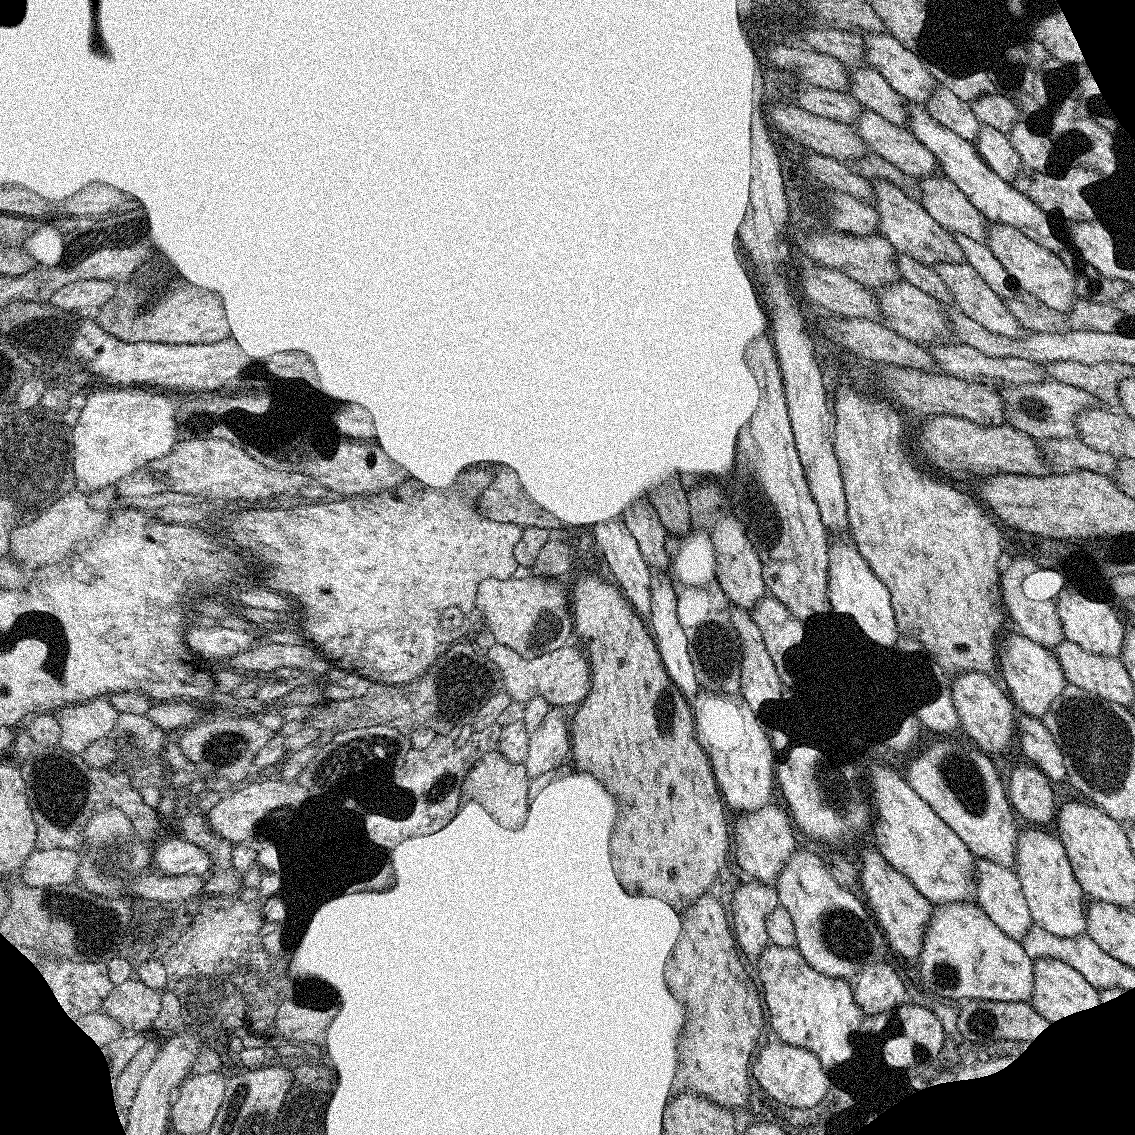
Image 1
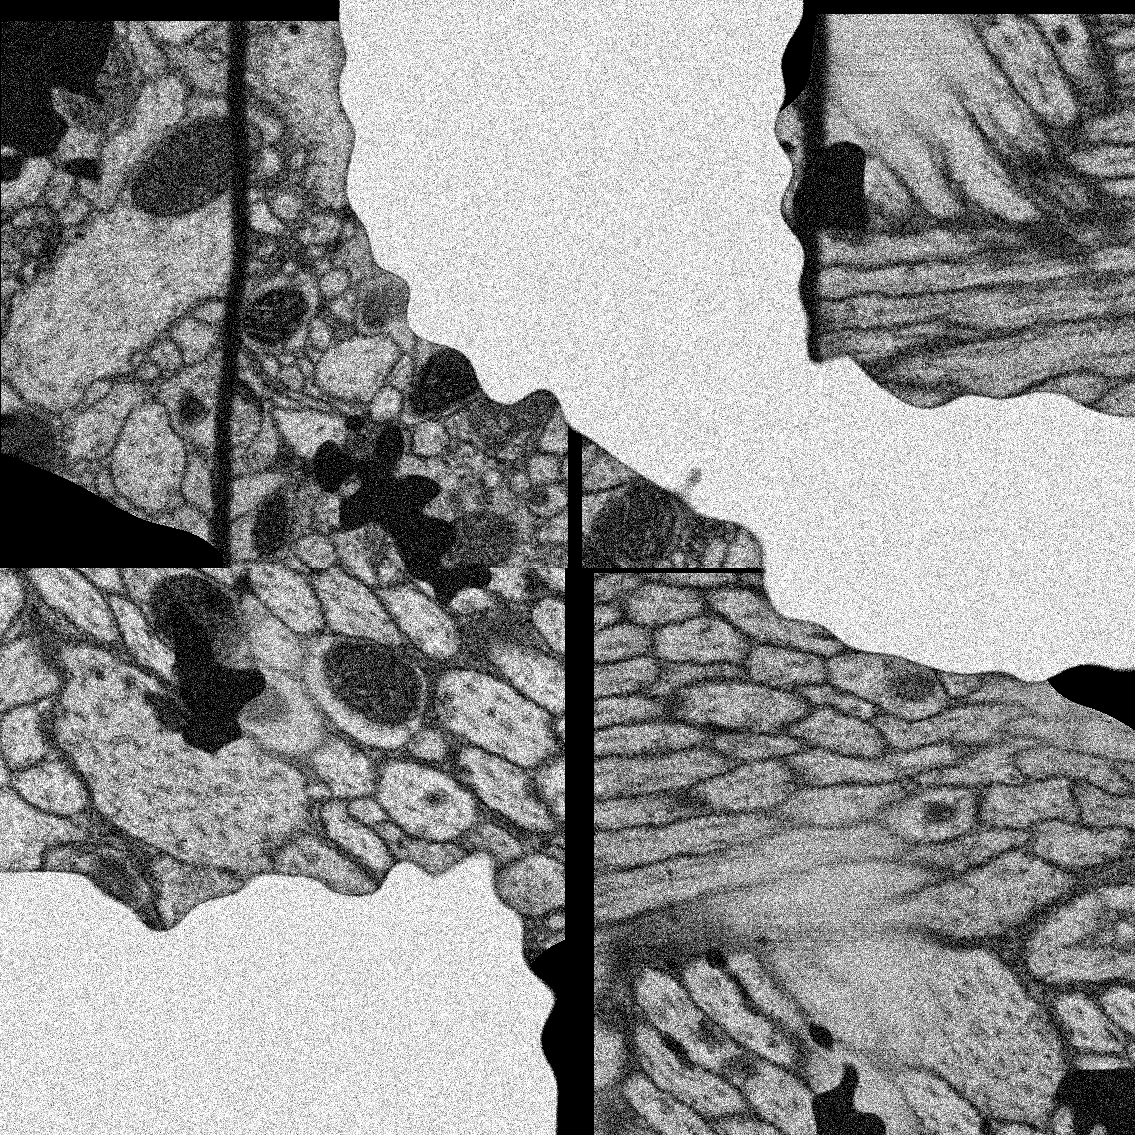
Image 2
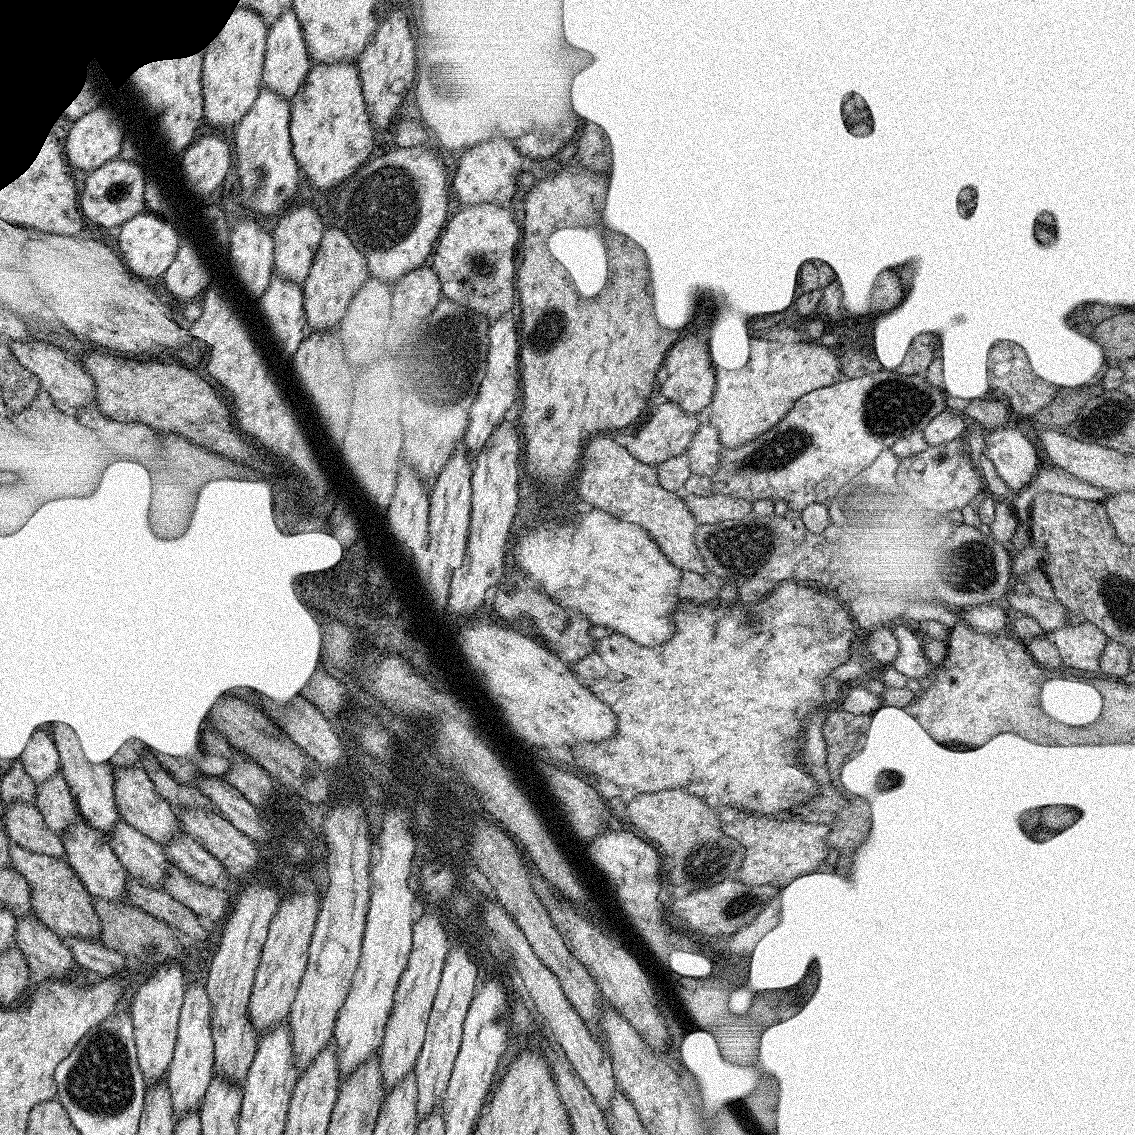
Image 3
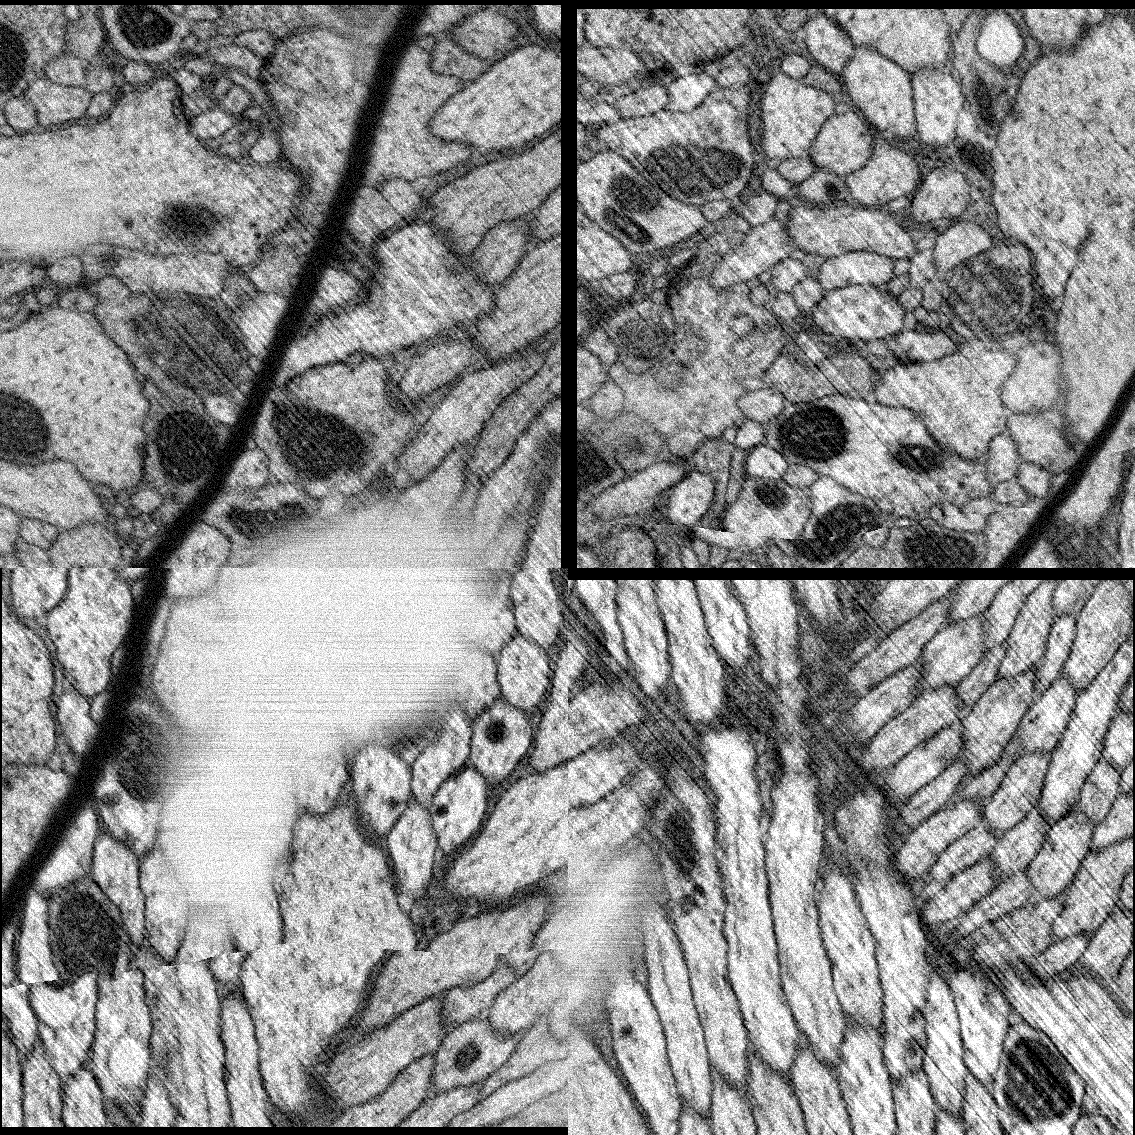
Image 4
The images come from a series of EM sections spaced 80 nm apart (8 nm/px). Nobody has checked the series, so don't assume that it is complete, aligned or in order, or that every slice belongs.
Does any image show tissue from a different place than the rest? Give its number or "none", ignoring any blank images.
none

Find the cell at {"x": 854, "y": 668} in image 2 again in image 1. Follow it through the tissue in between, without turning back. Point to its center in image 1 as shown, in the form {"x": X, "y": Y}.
{"x": 1031, "y": 267}

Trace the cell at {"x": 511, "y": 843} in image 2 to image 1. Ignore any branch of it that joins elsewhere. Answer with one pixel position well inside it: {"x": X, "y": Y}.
{"x": 879, "y": 989}

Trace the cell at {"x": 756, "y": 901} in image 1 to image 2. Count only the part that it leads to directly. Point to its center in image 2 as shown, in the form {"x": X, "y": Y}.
{"x": 369, "y": 849}

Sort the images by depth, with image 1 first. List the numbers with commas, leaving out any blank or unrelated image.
1, 4, 3, 2

